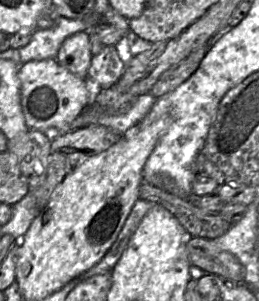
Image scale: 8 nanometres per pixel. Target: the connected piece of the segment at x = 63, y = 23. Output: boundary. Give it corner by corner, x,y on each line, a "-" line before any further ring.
57,17
52,27
35,30
30,42
18,49
20,65
34,60
56,59
63,41
77,32
88,33
88,24
81,19

